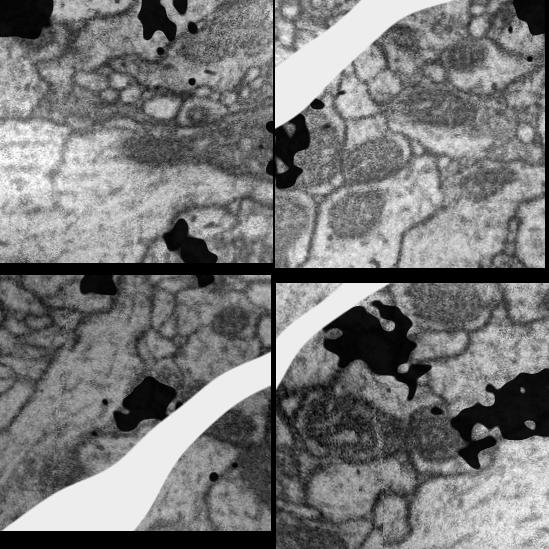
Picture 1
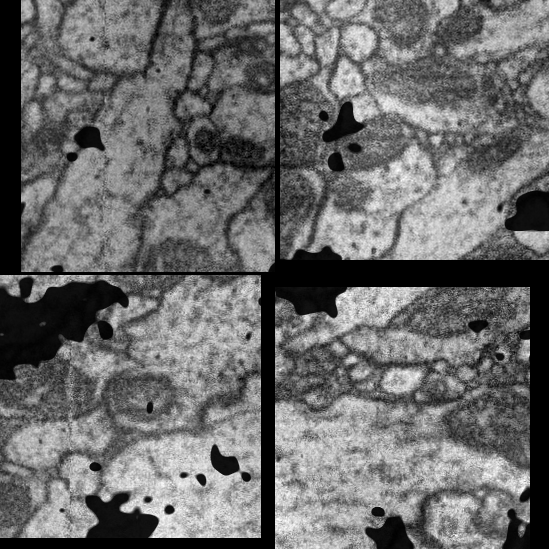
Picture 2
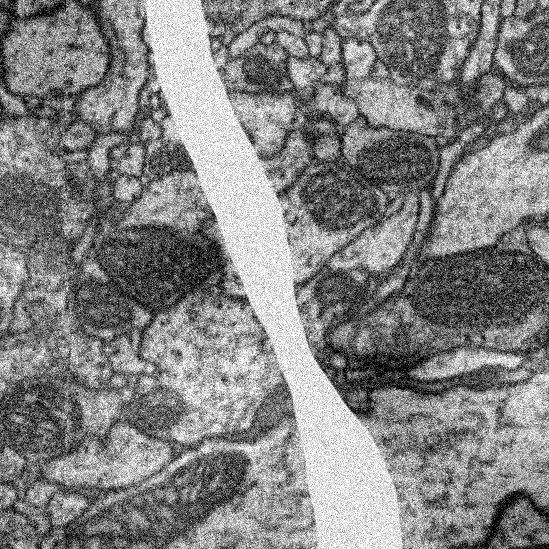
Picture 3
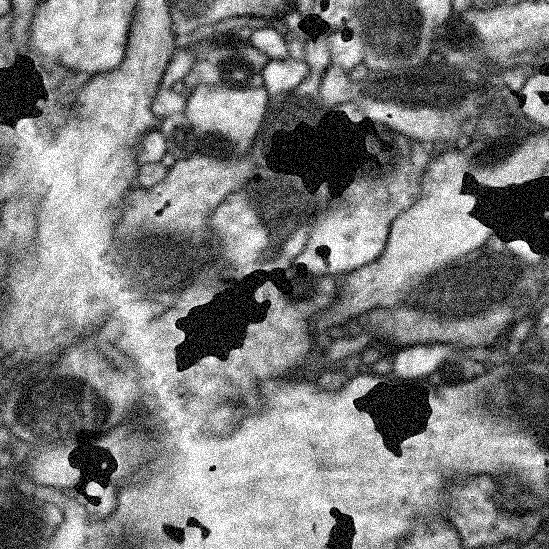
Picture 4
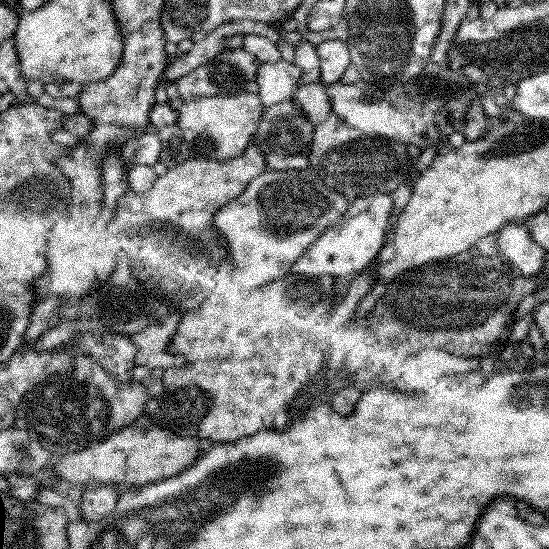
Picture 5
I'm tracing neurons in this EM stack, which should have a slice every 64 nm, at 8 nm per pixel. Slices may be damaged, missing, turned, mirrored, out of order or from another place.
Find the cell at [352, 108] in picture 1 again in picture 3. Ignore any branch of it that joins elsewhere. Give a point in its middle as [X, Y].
[330, 101]

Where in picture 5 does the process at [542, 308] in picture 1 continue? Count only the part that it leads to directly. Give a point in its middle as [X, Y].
[282, 213]

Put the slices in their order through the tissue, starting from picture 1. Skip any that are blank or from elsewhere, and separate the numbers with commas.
1, 2, 4, 5, 3

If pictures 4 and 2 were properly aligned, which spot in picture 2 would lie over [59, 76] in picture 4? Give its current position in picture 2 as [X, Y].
[84, 81]

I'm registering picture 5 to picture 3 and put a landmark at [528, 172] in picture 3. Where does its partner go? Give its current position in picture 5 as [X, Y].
[504, 173]

